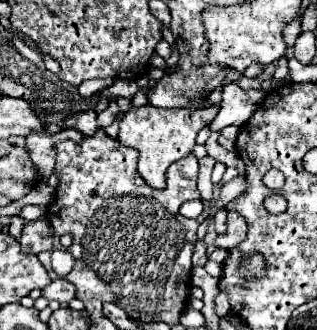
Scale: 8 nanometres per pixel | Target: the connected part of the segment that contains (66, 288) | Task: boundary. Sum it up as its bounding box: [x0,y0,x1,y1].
[42,279,76,303]

